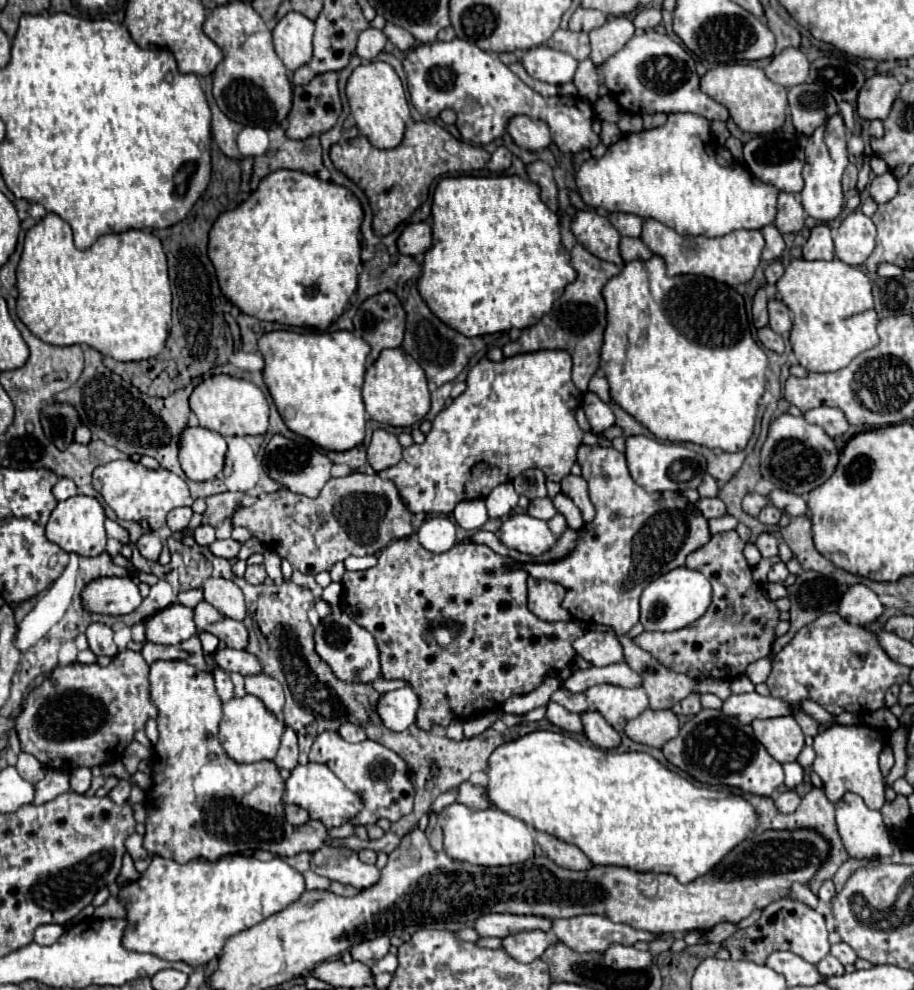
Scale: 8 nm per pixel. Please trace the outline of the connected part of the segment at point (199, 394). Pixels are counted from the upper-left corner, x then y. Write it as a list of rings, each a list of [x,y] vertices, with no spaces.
[[[214,375],[204,379],[190,395],[190,409],[198,419],[200,427],[220,433],[222,437],[242,437],[242,435],[264,435],[268,429],[268,403],[264,393],[250,381]]]

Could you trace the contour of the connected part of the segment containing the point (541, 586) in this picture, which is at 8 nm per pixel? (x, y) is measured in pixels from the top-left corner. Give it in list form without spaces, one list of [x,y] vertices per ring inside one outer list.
[[[528,577],[528,607],[542,621],[570,621],[572,615],[562,607],[566,589],[552,581]]]

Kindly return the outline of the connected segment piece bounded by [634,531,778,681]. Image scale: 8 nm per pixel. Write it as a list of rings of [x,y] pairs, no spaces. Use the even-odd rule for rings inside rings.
[[[736,531],[712,535],[710,541],[686,557],[686,567],[698,569],[712,583],[714,595],[708,611],[694,625],[662,633],[644,631],[634,637],[634,643],[652,653],[662,665],[676,673],[686,673],[694,679],[720,677],[734,681],[746,673],[746,667],[760,657],[766,657],[774,641],[778,611],[762,589],[752,579],[752,569],[744,559],[744,541]]]

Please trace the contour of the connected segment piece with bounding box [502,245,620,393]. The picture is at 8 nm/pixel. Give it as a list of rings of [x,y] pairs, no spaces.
[[[576,245],[572,249],[572,265],[578,273],[578,279],[574,285],[568,285],[564,295],[554,303],[552,311],[538,321],[534,327],[522,329],[522,335],[518,341],[512,341],[502,347],[504,357],[514,357],[520,353],[534,353],[542,349],[564,349],[572,355],[574,369],[572,379],[574,385],[586,393],[590,377],[598,371],[600,365],[600,349],[604,343],[604,331],[606,331],[606,301],[604,301],[604,285],[620,273],[620,267],[608,261],[602,261],[588,253],[582,245]]]

